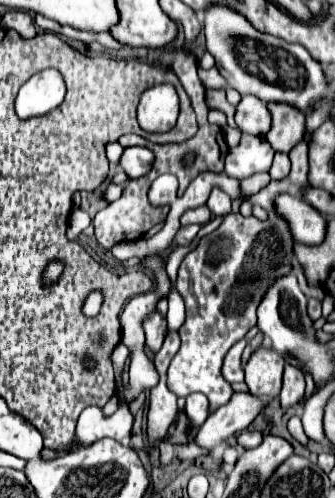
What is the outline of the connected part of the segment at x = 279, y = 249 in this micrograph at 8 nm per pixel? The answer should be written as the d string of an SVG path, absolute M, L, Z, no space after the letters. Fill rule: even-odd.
M299 142L291 156L291 172L281 180L271 180L263 190L249 196L251 204L259 204L267 210L267 220L259 220L255 216L243 218L241 214L227 214L221 226L203 236L197 246L183 258L177 276L177 290L185 300L187 318L179 328L181 348L171 360L169 366L169 390L185 398L189 392L203 392L209 400L209 412L215 412L223 402L229 402L235 394L231 384L223 378L221 366L227 350L239 342L255 324L257 324L257 308L265 296L265 292L273 286L277 278L289 276L293 272L293 244L295 238L289 230L287 220L277 212L275 198L279 194L291 194L303 198L303 190L311 188L309 184L309 158L307 158L307 142ZM203 276L209 282L203 282Z

